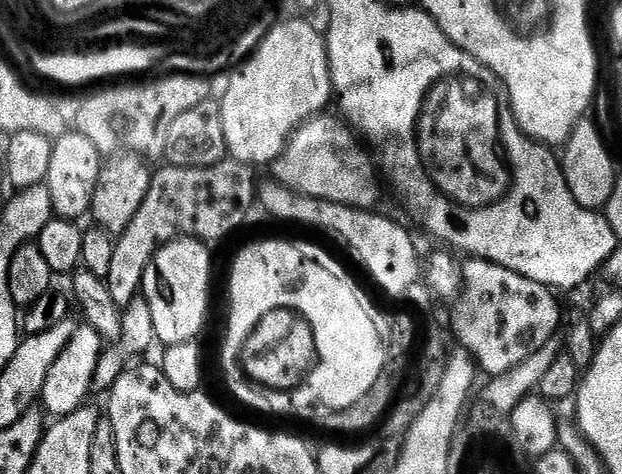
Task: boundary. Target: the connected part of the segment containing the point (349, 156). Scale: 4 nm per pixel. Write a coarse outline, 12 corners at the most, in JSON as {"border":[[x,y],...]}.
{"border":[[313,116],[271,175],[319,200],[375,209],[377,169],[343,119]]}

